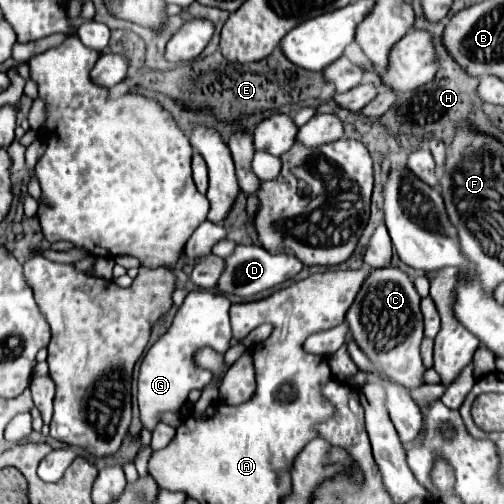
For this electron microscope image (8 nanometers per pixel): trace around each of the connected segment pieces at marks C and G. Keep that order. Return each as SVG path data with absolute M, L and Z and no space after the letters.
M374 268L364 280L356 300L346 312L346 322L356 344L372 360L382 364L388 374L424 374L420 344L424 338L424 318L420 312L420 296L412 280L398 268Z
M196 290L186 296L182 306L178 308L172 326L160 340L148 350L142 360L138 374L138 406L142 424L152 430L158 424L158 412L178 412L190 394L190 390L202 390L212 374L208 370L194 366L194 352L198 348L210 346L216 352L224 354L230 348L232 326L230 326L230 300L222 294L212 294L208 290Z

